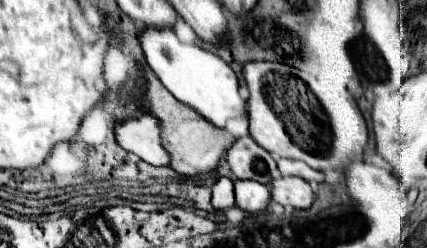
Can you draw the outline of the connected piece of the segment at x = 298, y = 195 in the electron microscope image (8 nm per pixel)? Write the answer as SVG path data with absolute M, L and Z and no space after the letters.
M284 176L272 182L272 198L282 206L292 208L310 208L314 200L314 192L310 184L302 178Z

